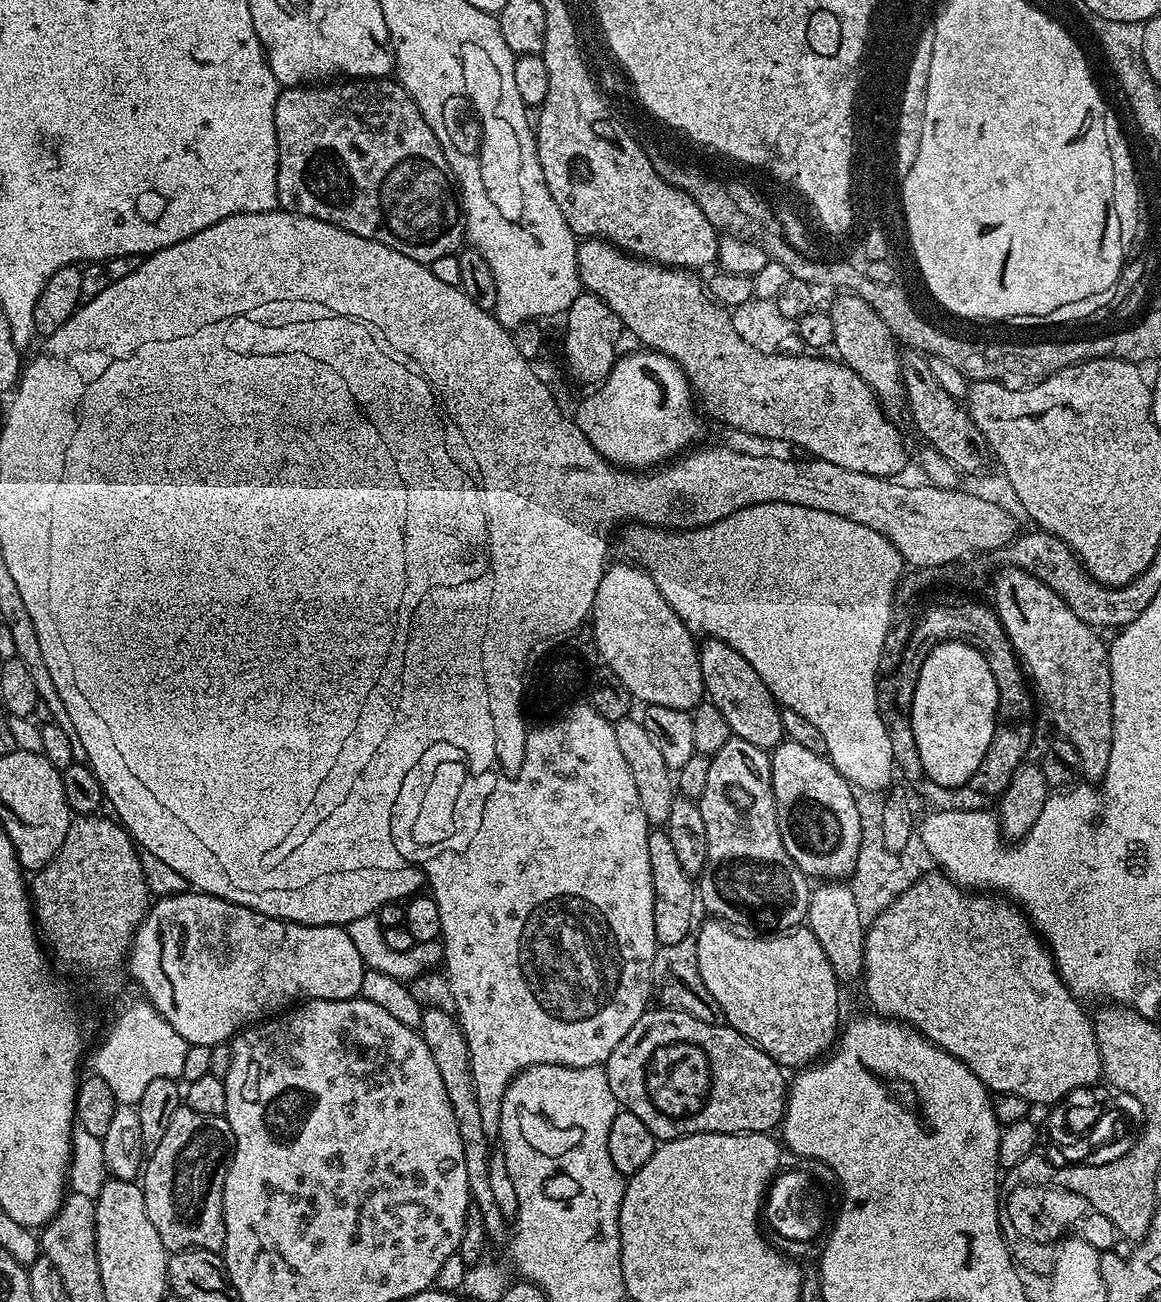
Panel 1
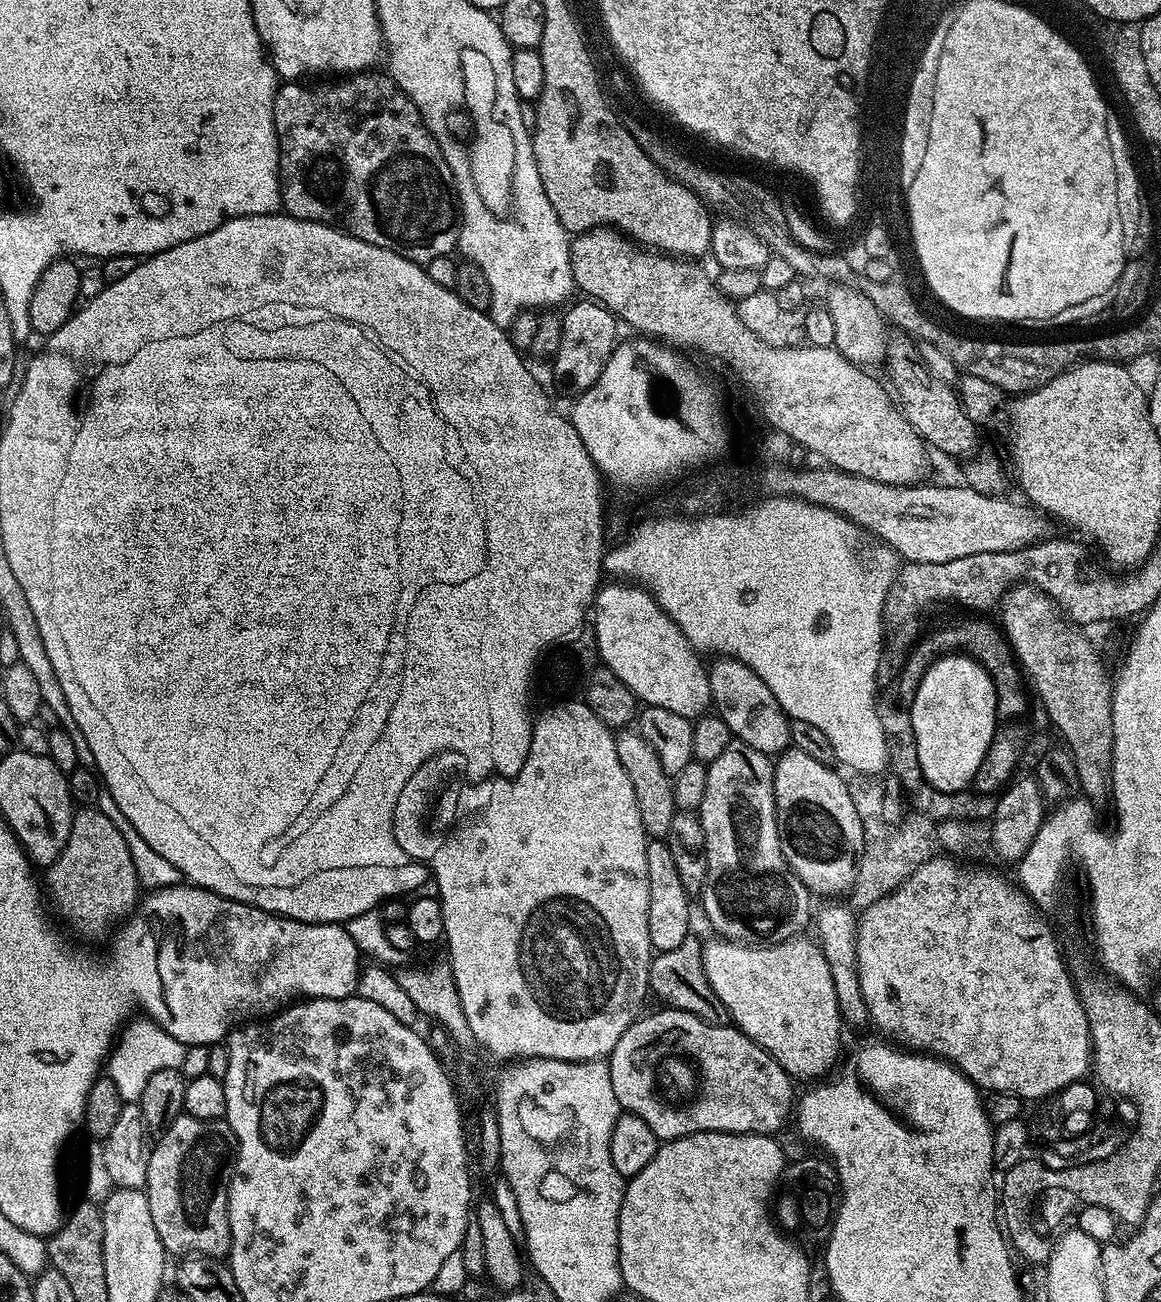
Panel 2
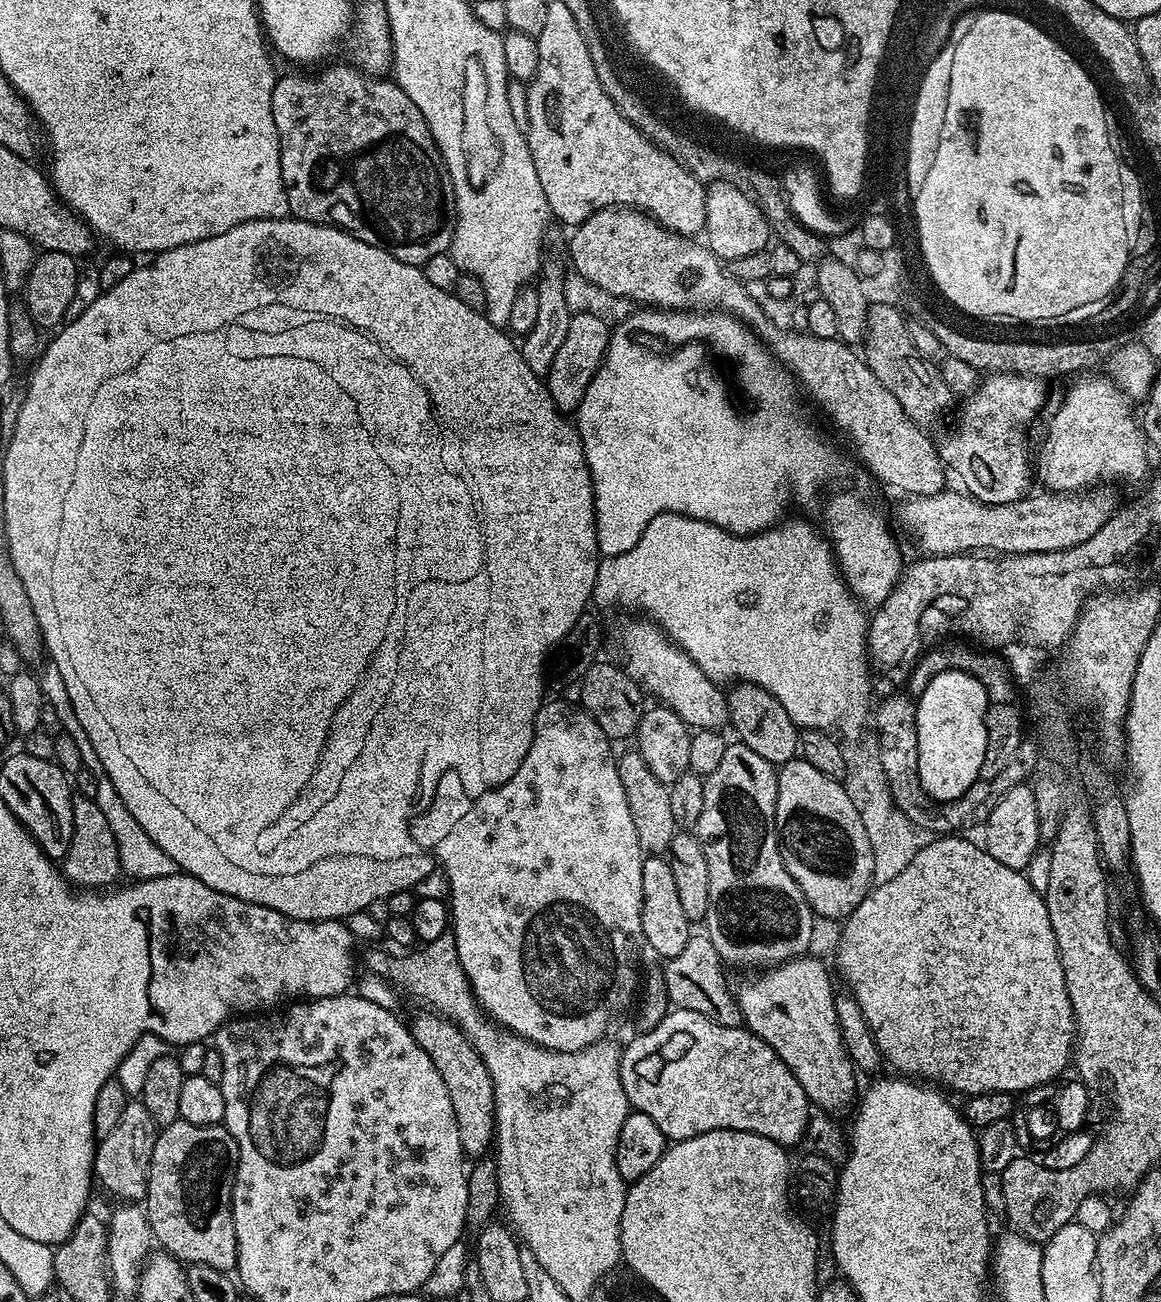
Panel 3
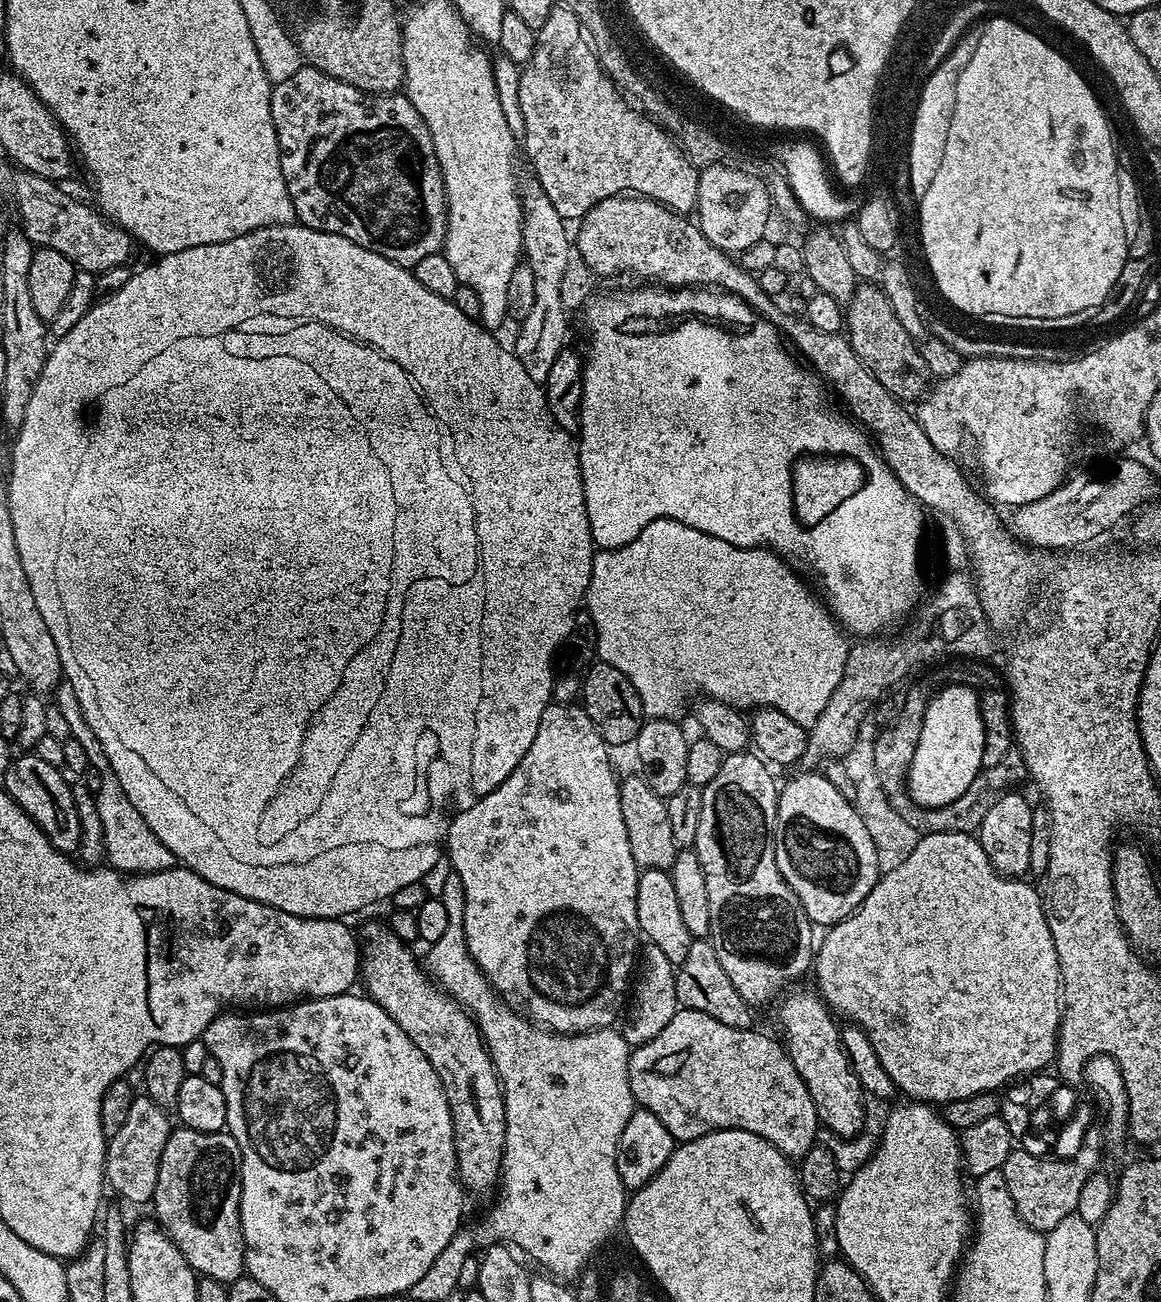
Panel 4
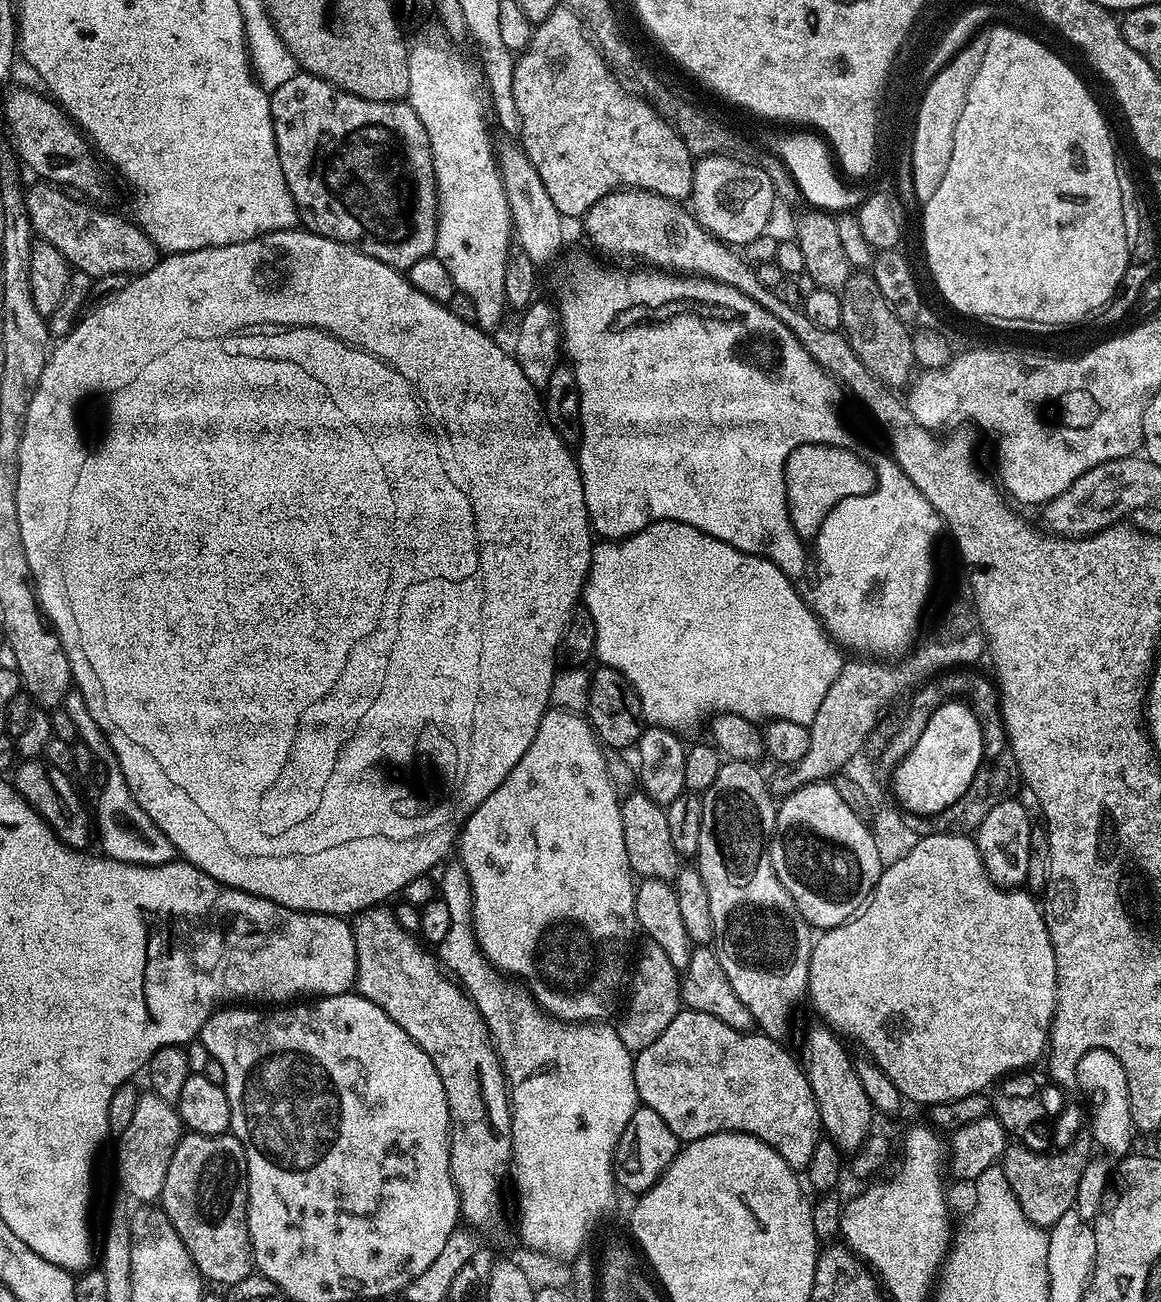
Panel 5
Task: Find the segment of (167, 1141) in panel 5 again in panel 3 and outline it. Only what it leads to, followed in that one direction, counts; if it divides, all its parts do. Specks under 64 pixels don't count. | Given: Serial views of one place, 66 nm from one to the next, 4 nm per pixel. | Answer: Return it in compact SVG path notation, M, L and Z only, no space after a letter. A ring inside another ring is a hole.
M129 1099L118 1126L97 1143L94 1174L99 1185L101 1182L114 1195L121 1196L121 1201L143 1201L148 1195L148 1171L157 1135L158 1126L153 1122L150 1110L146 1110L144 1101Z

